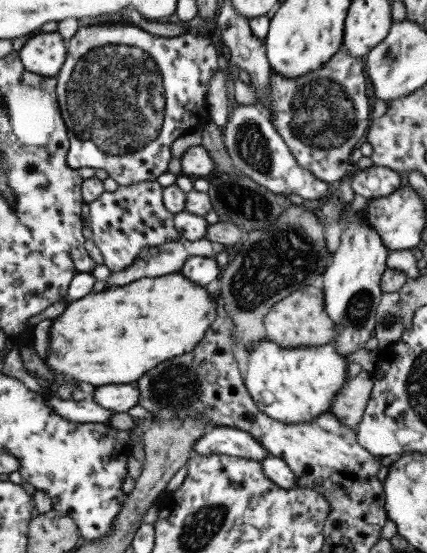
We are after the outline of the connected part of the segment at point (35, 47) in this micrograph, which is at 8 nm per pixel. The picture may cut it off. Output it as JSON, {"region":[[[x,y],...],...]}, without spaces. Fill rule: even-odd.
{"region":[[[58,32],[36,34],[19,50],[26,71],[48,77],[59,74],[67,53],[66,41]]]}

